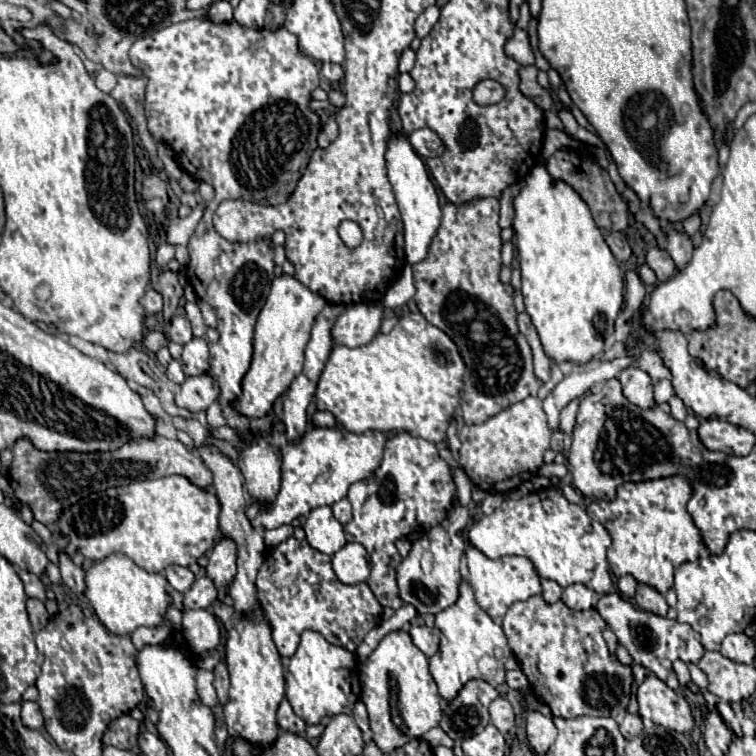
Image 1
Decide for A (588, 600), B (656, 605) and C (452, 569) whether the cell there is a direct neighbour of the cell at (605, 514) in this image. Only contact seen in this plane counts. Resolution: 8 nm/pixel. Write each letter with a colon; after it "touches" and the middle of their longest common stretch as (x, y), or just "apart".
A: apart
B: touches (653, 588)
C: apart

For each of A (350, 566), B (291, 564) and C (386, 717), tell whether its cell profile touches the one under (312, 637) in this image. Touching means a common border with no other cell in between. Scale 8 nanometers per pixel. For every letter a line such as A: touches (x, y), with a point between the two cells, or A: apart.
A: apart
B: touches (324, 637)
C: touches (358, 679)

